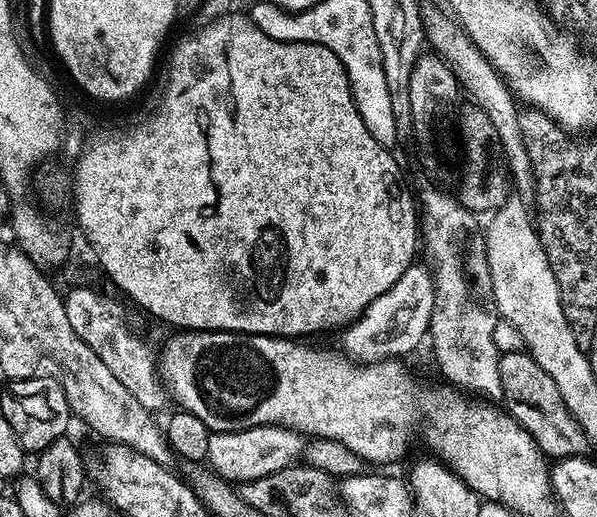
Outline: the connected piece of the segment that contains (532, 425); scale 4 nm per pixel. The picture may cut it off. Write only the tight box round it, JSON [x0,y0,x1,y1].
[498,349,573,457]

